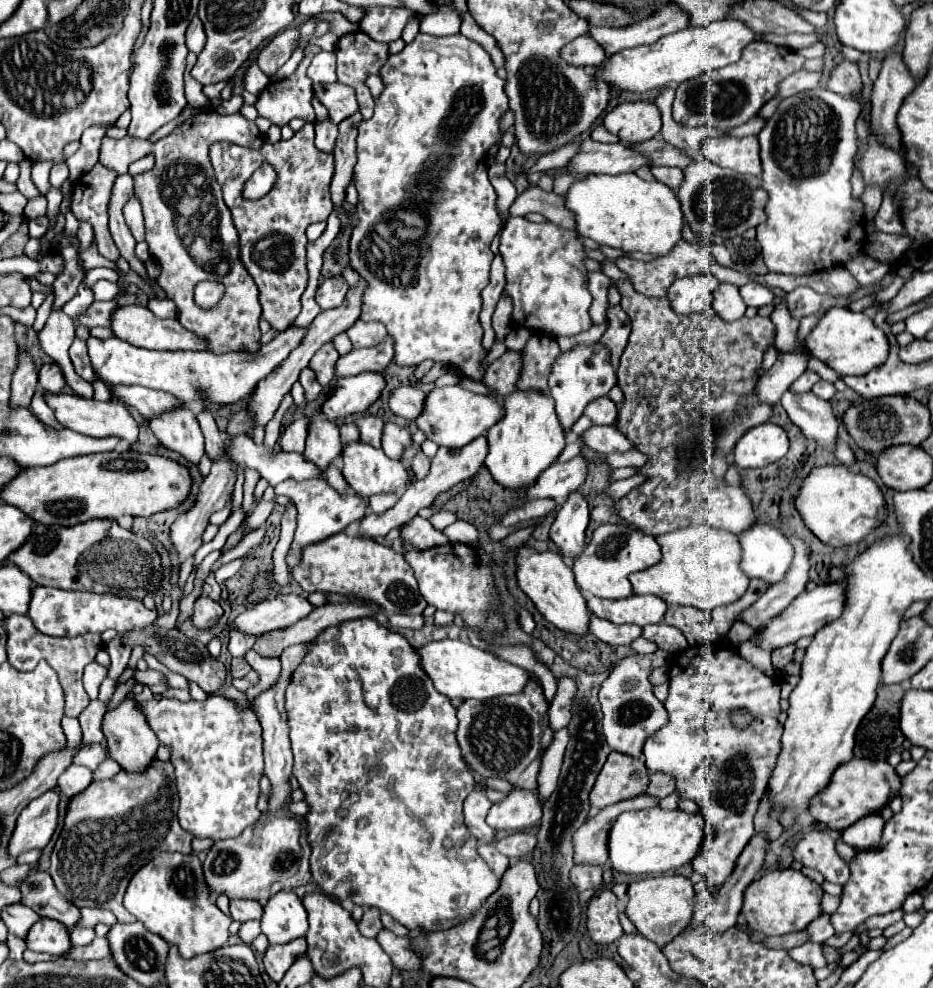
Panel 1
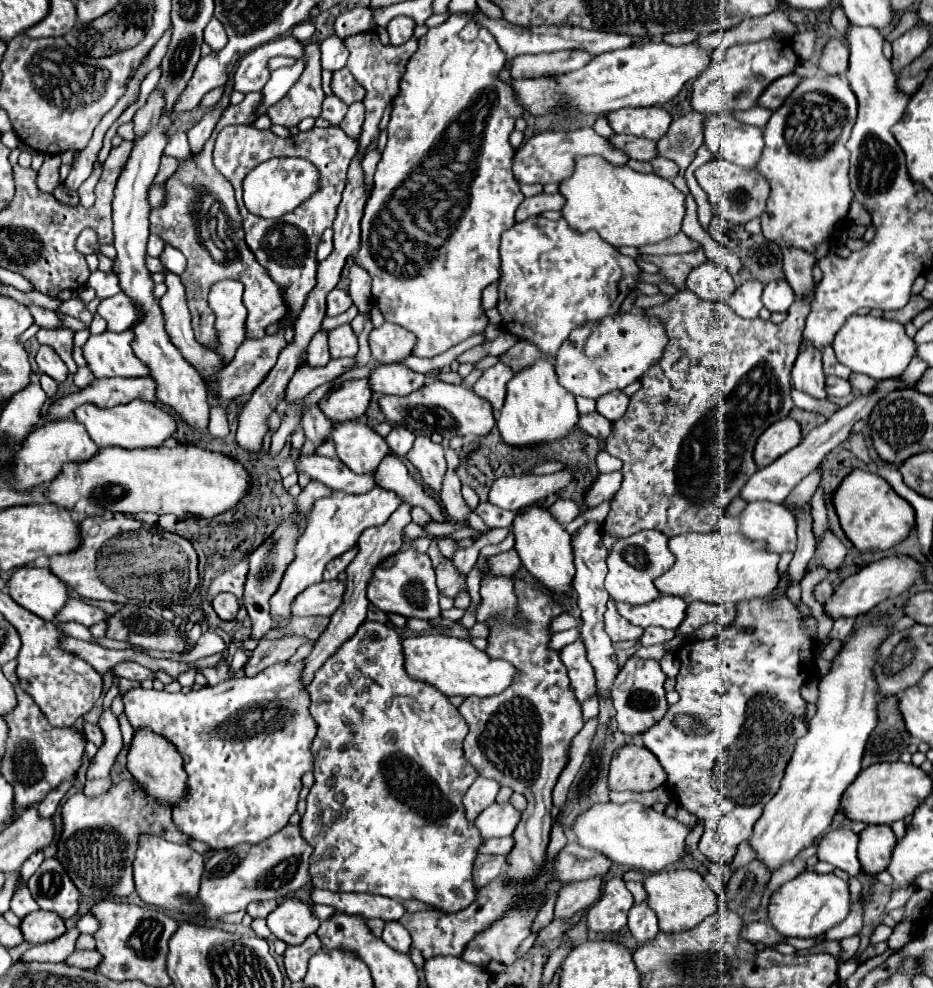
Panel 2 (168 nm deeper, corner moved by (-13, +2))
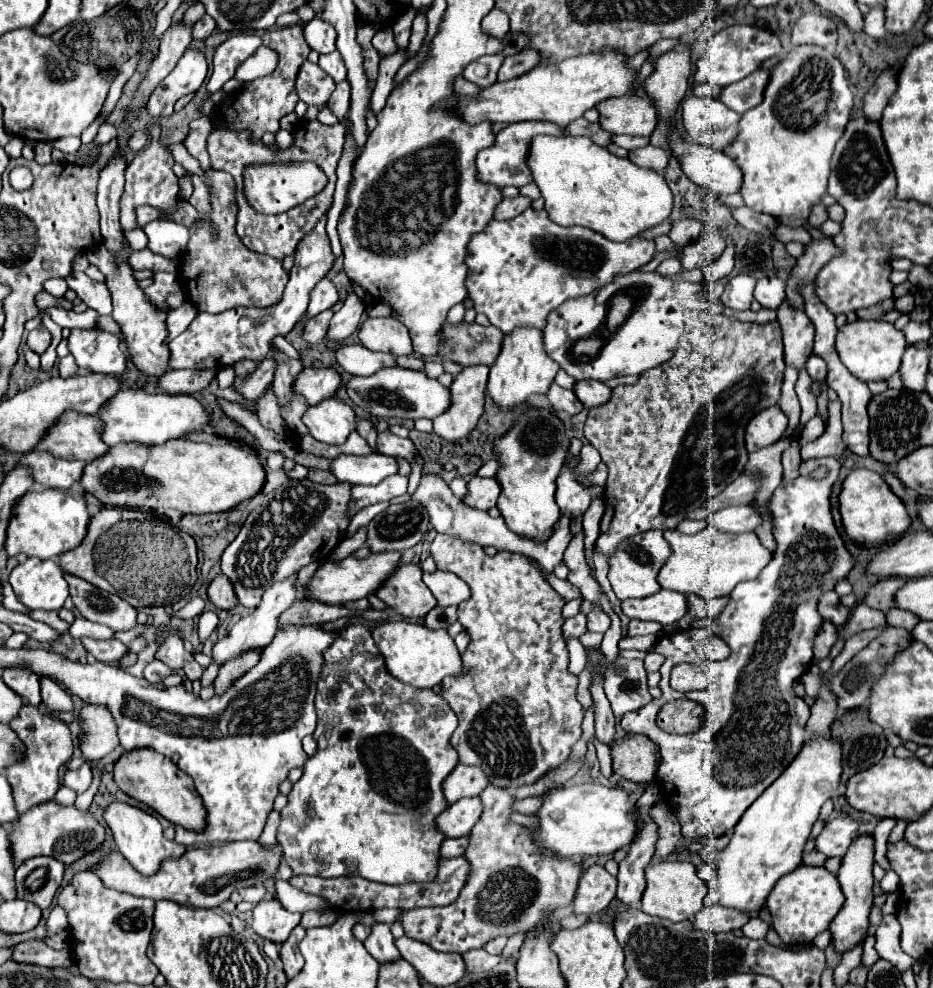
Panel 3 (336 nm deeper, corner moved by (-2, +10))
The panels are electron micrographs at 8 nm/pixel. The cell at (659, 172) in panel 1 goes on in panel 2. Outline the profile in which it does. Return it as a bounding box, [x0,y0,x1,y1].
[652,156,680,180]

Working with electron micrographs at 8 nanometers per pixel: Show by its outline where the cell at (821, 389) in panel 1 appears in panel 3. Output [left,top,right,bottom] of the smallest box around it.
[805,354,827,380]

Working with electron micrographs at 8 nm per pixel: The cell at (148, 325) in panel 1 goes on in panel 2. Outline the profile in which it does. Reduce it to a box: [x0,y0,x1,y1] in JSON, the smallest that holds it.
[98,294,144,332]

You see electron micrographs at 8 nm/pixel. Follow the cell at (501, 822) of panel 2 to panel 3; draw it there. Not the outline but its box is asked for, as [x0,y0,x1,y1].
[435,798,483,838]

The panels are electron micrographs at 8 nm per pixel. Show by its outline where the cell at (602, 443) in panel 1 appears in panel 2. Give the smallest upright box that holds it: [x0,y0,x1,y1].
[578,412,614,440]

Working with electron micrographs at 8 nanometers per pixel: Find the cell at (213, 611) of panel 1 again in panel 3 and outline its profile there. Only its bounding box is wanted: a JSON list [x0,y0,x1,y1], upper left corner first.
[207,574,239,610]

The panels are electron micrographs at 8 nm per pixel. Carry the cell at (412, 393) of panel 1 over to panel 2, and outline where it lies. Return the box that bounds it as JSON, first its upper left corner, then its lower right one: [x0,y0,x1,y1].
[368,364,426,396]

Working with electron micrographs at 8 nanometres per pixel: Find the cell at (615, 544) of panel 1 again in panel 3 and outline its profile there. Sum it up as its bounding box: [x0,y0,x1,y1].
[609,530,671,600]

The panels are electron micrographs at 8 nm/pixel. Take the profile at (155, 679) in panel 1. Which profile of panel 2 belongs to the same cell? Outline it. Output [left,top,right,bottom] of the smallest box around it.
[114,662,156,682]

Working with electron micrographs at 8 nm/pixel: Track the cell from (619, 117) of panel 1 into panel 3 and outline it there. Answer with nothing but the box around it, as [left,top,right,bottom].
[597,96,657,136]

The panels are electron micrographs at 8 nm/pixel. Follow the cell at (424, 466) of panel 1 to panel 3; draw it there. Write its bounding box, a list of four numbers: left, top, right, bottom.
[431,534,583,784]

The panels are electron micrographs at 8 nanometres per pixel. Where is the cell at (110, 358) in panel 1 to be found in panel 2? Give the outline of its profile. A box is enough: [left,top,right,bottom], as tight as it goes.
[84,332,148,378]

